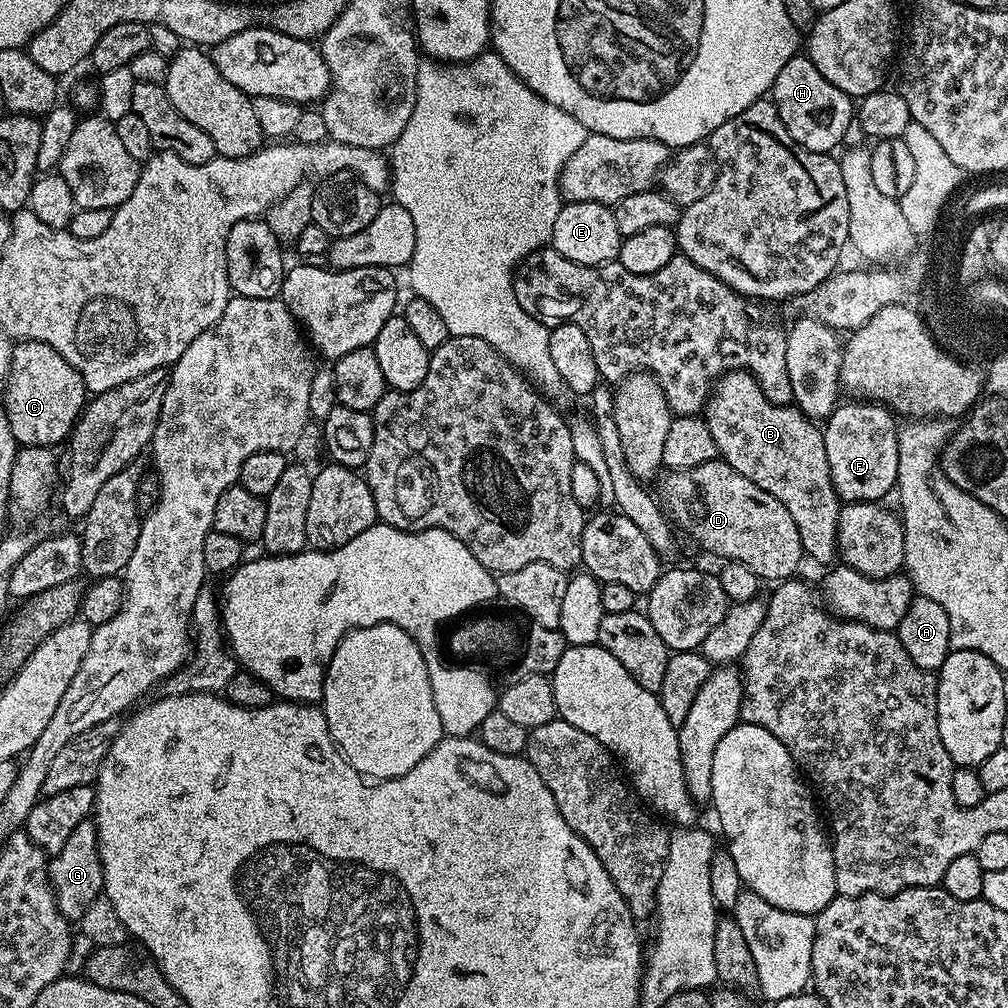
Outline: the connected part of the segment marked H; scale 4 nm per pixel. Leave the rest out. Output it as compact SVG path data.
M807 55L792 56L790 62L786 62L782 70L778 70L778 78L772 84L770 98L776 103L778 118L782 118L788 133L799 144L806 146L806 150L832 154L837 151L836 147L844 144L846 126L850 126L854 118L853 97L831 85Z

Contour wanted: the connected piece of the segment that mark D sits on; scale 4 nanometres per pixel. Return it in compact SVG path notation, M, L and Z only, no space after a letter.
M719 458L667 475L664 500L662 496L667 515L677 529L689 532L706 551L720 556L721 561L737 560L750 566L764 582L783 582L799 573L800 560L805 559L802 538L790 510L778 498L754 486L750 478L742 478L738 470Z

